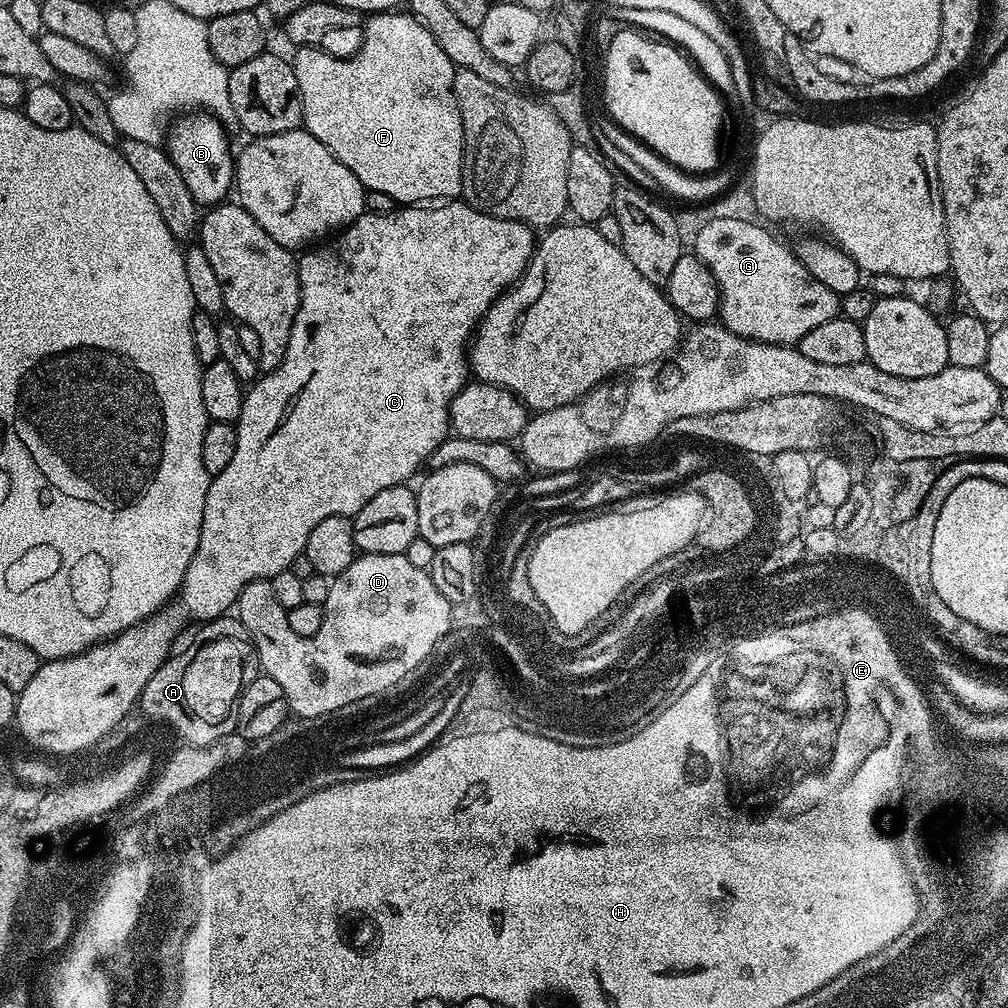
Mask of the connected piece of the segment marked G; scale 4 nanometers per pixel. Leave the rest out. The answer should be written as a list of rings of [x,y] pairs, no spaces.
[[[716,216],[697,230],[694,255],[708,267],[720,291],[719,323],[747,340],[796,346],[803,336],[810,334],[810,330],[841,315],[840,297],[822,286],[822,282],[818,282],[818,278],[806,270],[799,255],[793,249],[791,252],[778,237],[771,236],[763,223],[760,224],[743,220],[740,216]]]

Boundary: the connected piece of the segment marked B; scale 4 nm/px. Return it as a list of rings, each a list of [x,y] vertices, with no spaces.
[[[189,111],[177,120],[180,121],[176,125],[173,123],[166,132],[168,156],[181,172],[182,179],[197,205],[215,206],[227,197],[224,196],[227,192],[229,195],[233,191],[236,175],[234,152],[228,149],[228,140],[224,137],[225,125],[215,116],[201,111]]]

